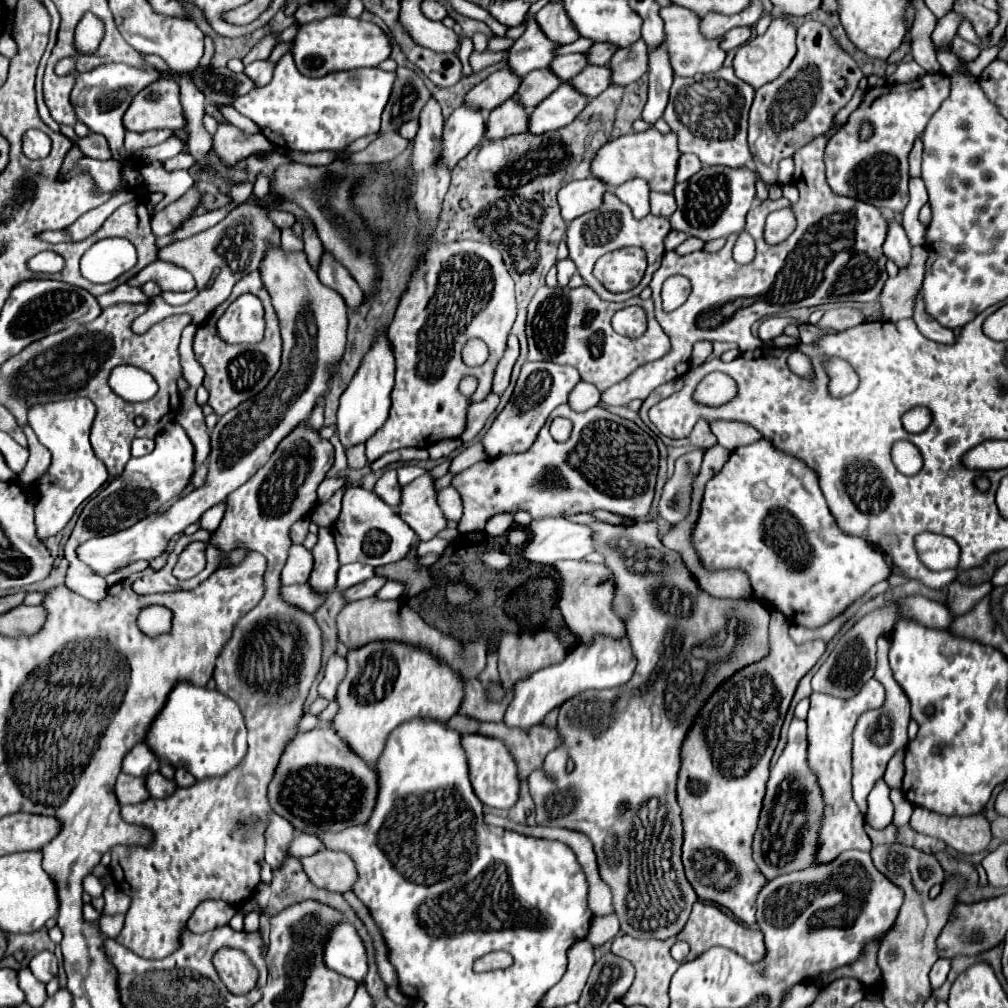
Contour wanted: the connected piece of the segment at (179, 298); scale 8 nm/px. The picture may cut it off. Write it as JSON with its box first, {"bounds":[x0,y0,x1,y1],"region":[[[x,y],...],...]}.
{"bounds":[160,287,197,306],"region":[[[197,287],[190,291],[190,295],[188,293],[183,292],[170,292],[170,291],[163,291],[160,295],[165,300],[166,303],[172,306],[179,306],[184,303],[189,302],[197,295]]]}

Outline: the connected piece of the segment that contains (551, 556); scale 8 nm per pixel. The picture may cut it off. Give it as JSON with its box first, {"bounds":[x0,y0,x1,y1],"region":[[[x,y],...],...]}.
{"bounds":[523,518,595,564],"region":[[[541,518],[529,526],[531,540],[523,556],[537,564],[555,564],[559,560],[581,560],[595,550],[595,534],[589,526],[565,522],[563,518]]]}

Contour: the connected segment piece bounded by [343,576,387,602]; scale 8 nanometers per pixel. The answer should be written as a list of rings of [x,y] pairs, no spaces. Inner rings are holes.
[[[373,576],[373,578],[369,578],[369,580],[365,580],[365,582],[361,582],[361,584],[355,584],[353,588],[345,590],[343,596],[345,596],[349,602],[355,602],[355,600],[361,600],[361,598],[367,598],[367,596],[377,594],[377,592],[383,588],[385,582],[387,582],[387,580],[381,580],[381,576]]]

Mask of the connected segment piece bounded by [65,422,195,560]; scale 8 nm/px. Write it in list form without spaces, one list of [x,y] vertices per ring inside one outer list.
[[[169,422],[163,428],[163,432],[157,434],[155,442],[157,446],[151,454],[141,458],[131,458],[117,480],[111,480],[105,488],[101,488],[95,496],[87,500],[81,516],[77,518],[71,538],[65,544],[67,560],[69,556],[75,556],[75,548],[85,540],[127,530],[145,516],[157,514],[163,504],[179,496],[191,484],[195,472],[195,448],[185,430],[177,422]]]

